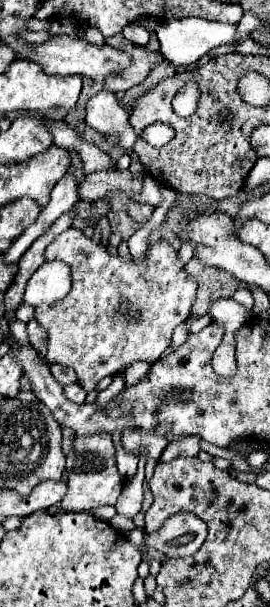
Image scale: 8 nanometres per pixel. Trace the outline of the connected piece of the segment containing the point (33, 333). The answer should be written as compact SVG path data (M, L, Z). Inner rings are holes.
M36 320L28 322L28 338L30 338L30 344L34 346L36 352L46 354L46 330L42 326L38 326Z

